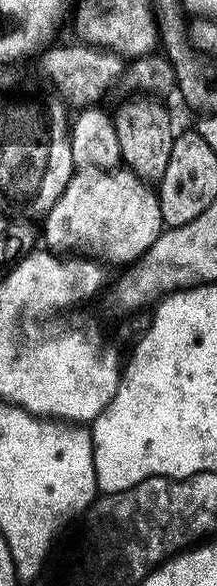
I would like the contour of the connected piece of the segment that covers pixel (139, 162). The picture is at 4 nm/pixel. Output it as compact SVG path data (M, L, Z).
M131 97L128 103L120 105L119 115L114 116L122 166L148 185L158 185L161 177L165 177L169 153L173 153L173 141L177 134L176 128L171 128L170 113L159 103L162 102L151 97Z

